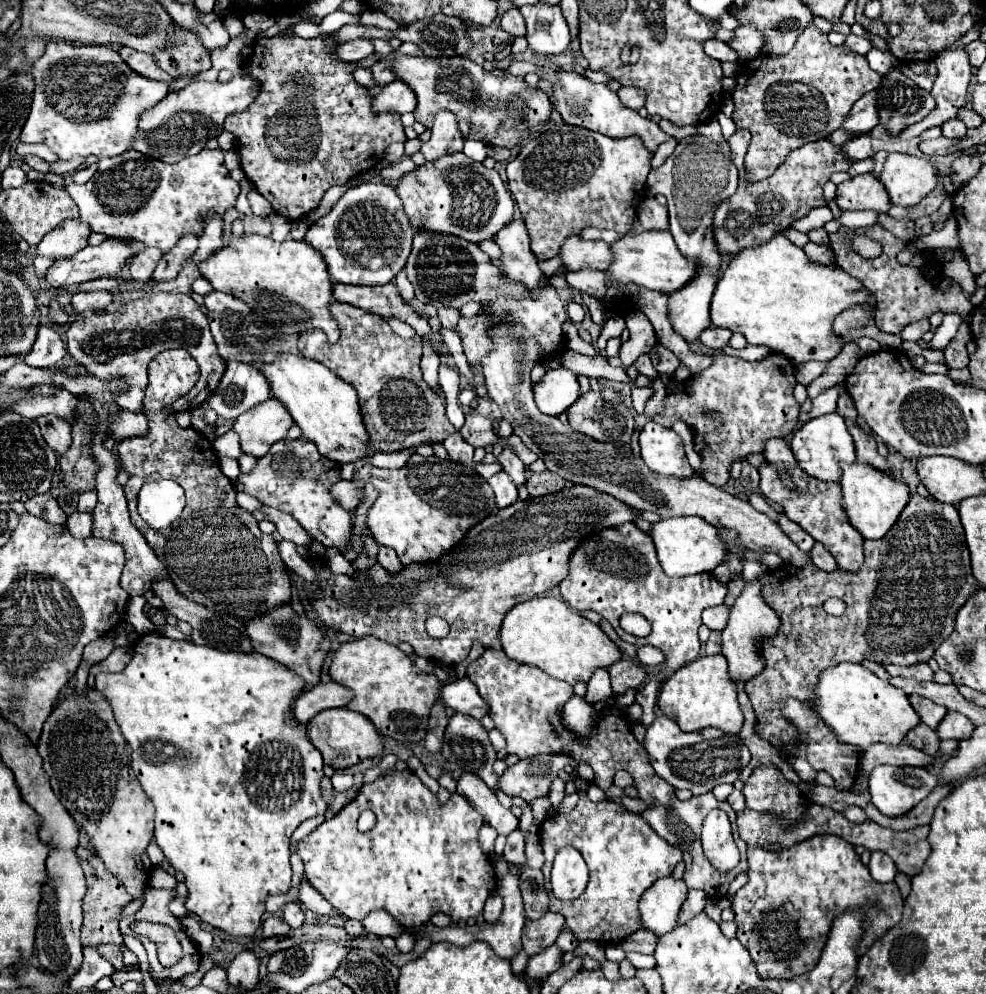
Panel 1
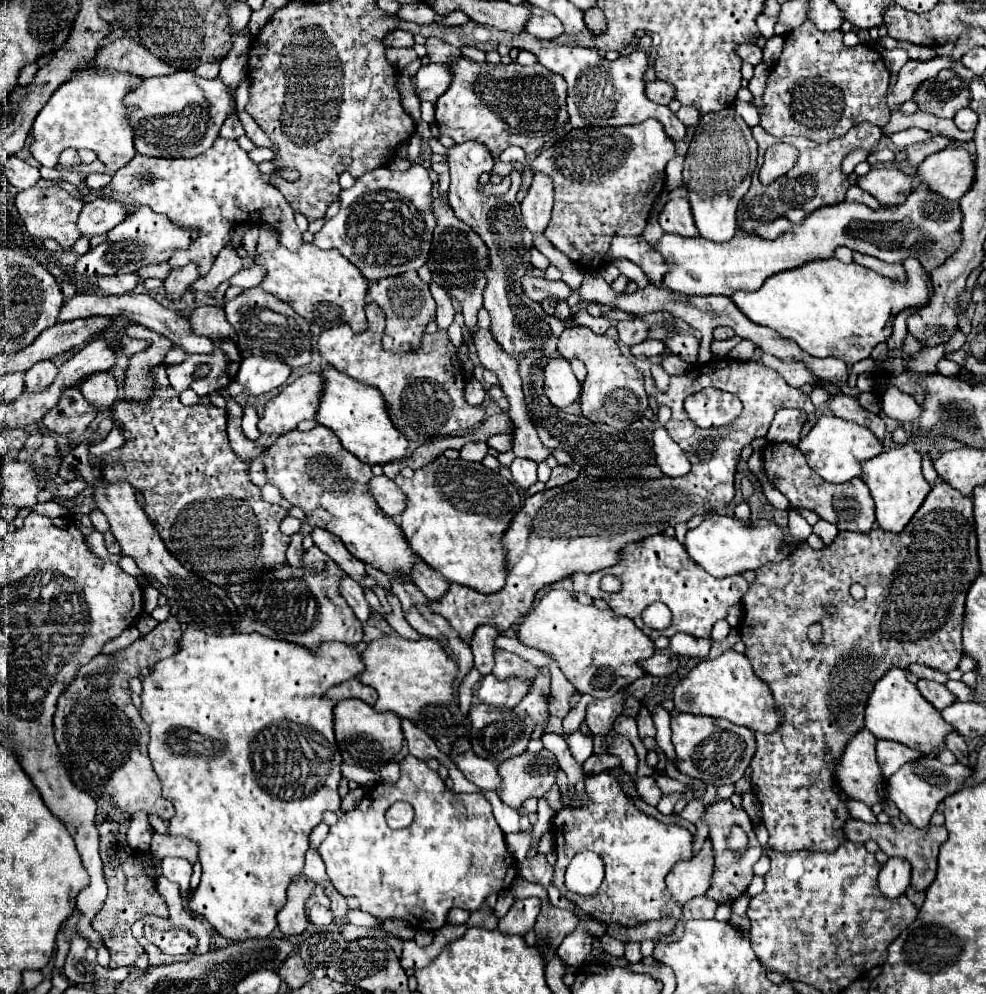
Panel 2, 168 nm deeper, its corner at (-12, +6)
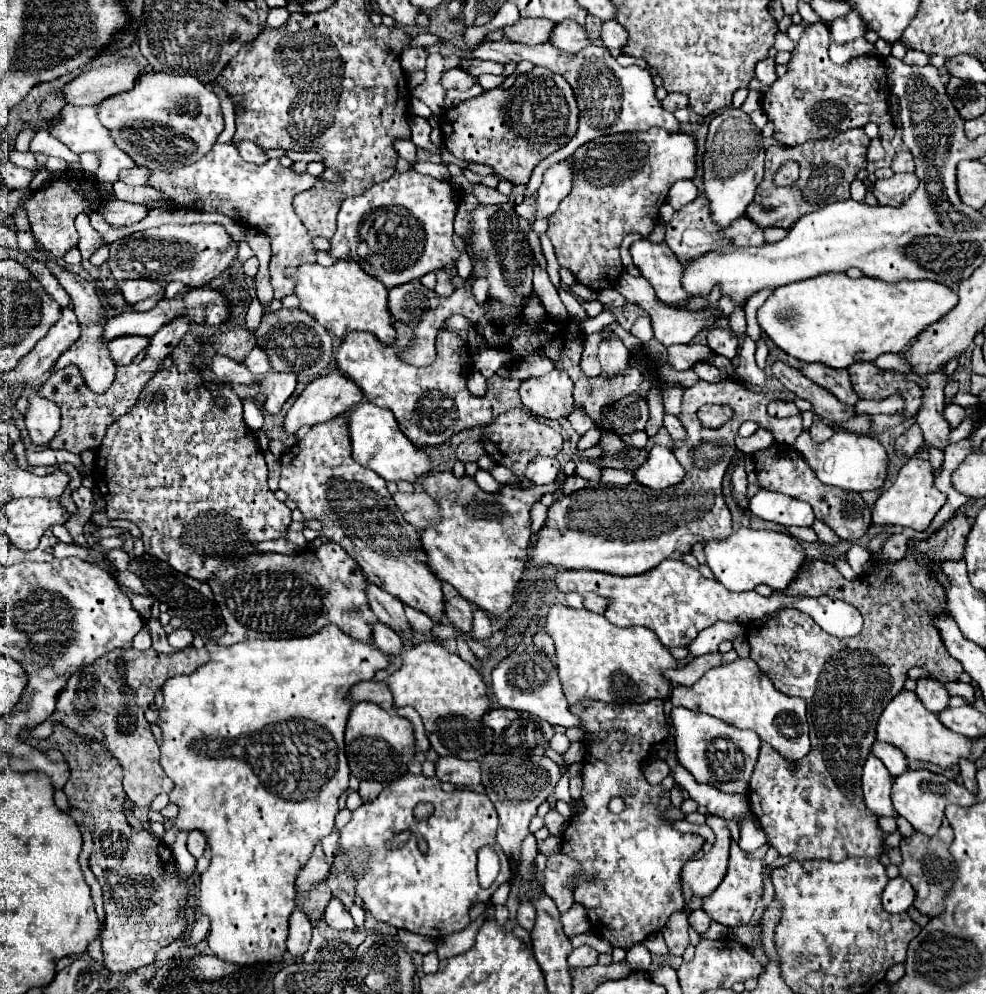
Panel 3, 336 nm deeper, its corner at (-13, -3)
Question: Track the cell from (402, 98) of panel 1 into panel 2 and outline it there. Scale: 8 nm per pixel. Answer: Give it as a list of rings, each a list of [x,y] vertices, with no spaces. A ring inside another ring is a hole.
[[[435,63],[423,65],[415,73],[413,83],[415,83],[415,93],[417,93],[419,101],[431,101],[431,103],[435,103],[439,99],[439,95],[443,95],[447,91],[449,83],[451,83],[449,67],[435,65]]]

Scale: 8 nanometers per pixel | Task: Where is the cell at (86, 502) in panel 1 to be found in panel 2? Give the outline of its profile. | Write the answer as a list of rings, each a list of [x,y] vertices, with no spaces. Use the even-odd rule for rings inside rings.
[[[93,509],[91,511],[91,521],[93,521],[93,527],[97,529],[97,531],[101,531],[101,533],[105,533],[107,529],[109,529],[109,523],[107,523],[107,517],[99,511],[99,509]]]

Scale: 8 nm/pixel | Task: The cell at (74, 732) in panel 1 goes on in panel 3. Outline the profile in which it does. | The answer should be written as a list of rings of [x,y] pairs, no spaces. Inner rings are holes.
[[[188,646],[176,654],[158,654],[154,650],[142,652],[142,650],[134,650],[134,648],[132,650],[112,650],[106,656],[98,658],[94,664],[88,664],[70,676],[68,684],[64,686],[64,690],[60,692],[60,696],[56,700],[56,712],[54,712],[52,720],[60,720],[66,728],[76,730],[78,734],[84,734],[84,736],[94,738],[100,744],[104,744],[106,750],[114,758],[118,758],[124,768],[124,790],[126,790],[128,798],[136,806],[150,806],[158,794],[170,792],[174,788],[174,782],[164,774],[164,770],[160,766],[160,750],[158,750],[158,744],[150,730],[150,722],[144,718],[144,712],[150,708],[156,692],[162,688],[162,684],[168,678],[178,676],[178,674],[192,674],[196,668],[200,668],[208,660],[210,660],[210,652],[206,648],[198,650],[192,646]]]

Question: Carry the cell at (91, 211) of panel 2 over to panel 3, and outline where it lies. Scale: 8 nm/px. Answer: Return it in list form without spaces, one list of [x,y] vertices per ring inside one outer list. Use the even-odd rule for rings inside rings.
[[[110,200],[100,206],[100,212],[112,226],[130,226],[148,216],[150,208],[144,204],[130,204],[122,200]]]

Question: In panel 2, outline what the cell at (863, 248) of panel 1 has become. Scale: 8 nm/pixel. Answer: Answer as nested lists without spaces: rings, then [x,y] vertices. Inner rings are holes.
[[[919,185],[915,193],[907,197],[903,205],[895,207],[885,207],[879,211],[869,209],[867,205],[861,203],[837,203],[833,207],[823,207],[821,211],[813,211],[807,215],[803,225],[793,227],[793,235],[781,235],[781,239],[775,241],[765,241],[761,237],[751,237],[751,235],[735,235],[729,243],[709,243],[701,237],[681,237],[673,233],[663,233],[661,239],[653,245],[655,251],[659,251],[665,259],[667,273],[663,275],[663,285],[671,291],[685,293],[685,295],[727,295],[731,297],[733,291],[755,291],[763,285],[767,277],[773,273],[785,271],[799,267],[801,263],[807,263],[809,259],[819,259],[819,257],[831,257],[835,247],[847,245],[853,251],[861,251],[867,255],[873,255],[885,263],[901,263],[907,257],[917,257],[921,265],[931,271],[933,267],[939,267],[949,259],[957,247],[961,245],[961,211],[959,205],[947,199],[941,199],[941,195],[933,195],[927,191],[925,185]]]

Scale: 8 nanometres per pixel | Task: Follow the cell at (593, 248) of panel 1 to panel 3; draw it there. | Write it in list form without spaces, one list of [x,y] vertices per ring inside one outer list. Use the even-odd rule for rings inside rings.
[[[638,240],[630,246],[630,254],[640,274],[654,286],[656,296],[664,304],[684,306],[690,300],[690,294],[682,288],[684,268],[664,242],[652,244],[648,240]]]

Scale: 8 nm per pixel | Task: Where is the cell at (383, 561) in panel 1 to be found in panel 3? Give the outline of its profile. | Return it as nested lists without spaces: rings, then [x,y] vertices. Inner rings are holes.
[[[462,596],[446,598],[446,618],[450,624],[470,634],[472,630],[472,606]]]

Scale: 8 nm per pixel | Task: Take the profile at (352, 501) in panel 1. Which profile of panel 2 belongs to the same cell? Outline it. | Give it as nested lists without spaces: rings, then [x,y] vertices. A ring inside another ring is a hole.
[[[385,475],[371,477],[367,491],[373,495],[373,499],[377,501],[385,515],[395,517],[405,509],[405,495],[401,495],[401,489]]]

